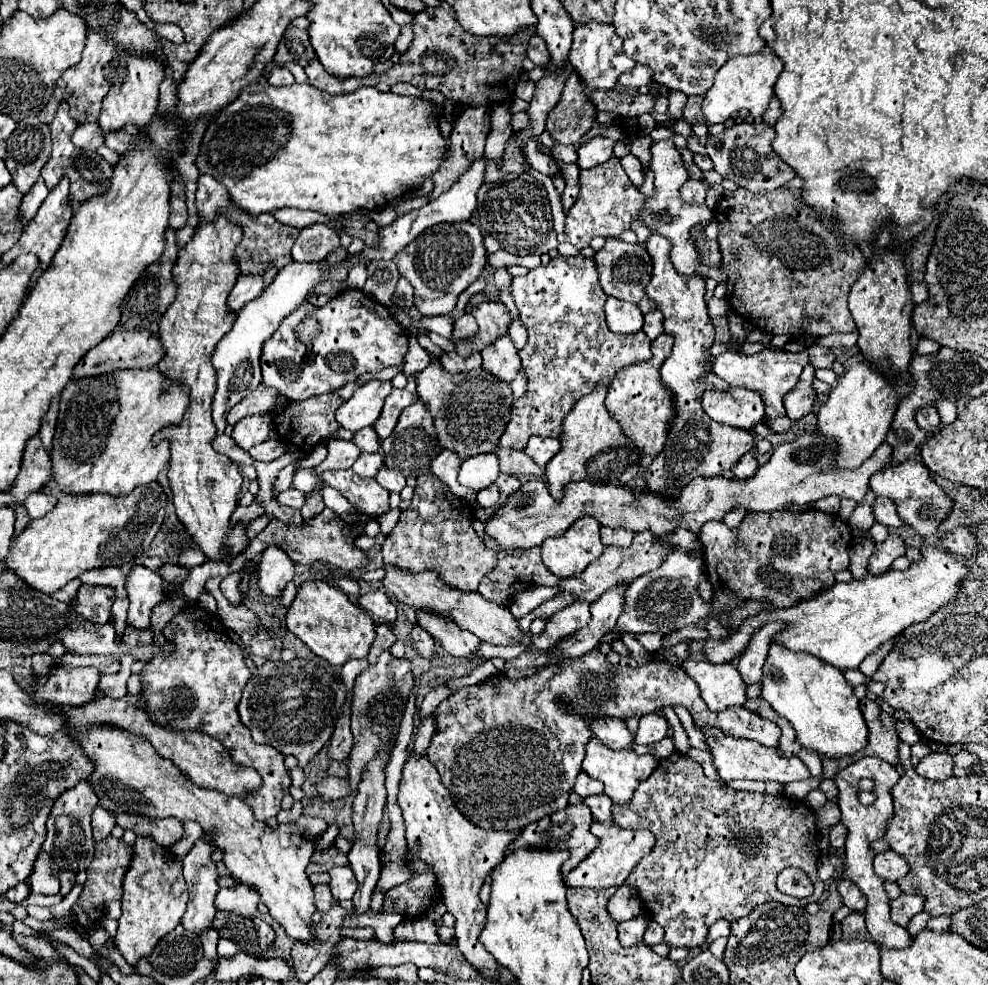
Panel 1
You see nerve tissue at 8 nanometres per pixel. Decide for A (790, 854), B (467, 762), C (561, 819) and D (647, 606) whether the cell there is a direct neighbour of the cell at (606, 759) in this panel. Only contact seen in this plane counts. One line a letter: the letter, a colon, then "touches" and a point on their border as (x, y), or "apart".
A: touches (638, 785)
B: touches (584, 753)
C: apart
D: apart

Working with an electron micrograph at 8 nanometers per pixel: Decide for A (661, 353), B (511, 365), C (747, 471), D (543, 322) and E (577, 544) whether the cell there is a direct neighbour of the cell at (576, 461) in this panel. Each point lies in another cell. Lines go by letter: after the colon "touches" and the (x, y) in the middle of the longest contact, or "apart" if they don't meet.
A: touches (619, 424)
B: apart
C: apart
D: touches (577, 402)
E: apart

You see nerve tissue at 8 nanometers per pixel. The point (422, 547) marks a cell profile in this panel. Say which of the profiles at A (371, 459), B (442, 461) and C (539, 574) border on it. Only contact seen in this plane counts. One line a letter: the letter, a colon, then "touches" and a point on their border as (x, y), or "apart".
A: apart
B: touches (450, 489)
C: touches (487, 572)

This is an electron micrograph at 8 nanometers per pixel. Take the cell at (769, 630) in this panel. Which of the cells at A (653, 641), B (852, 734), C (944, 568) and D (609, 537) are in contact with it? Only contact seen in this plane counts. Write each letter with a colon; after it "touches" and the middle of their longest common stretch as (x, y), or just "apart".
A: apart
B: touches (764, 661)
C: touches (758, 630)
D: apart

